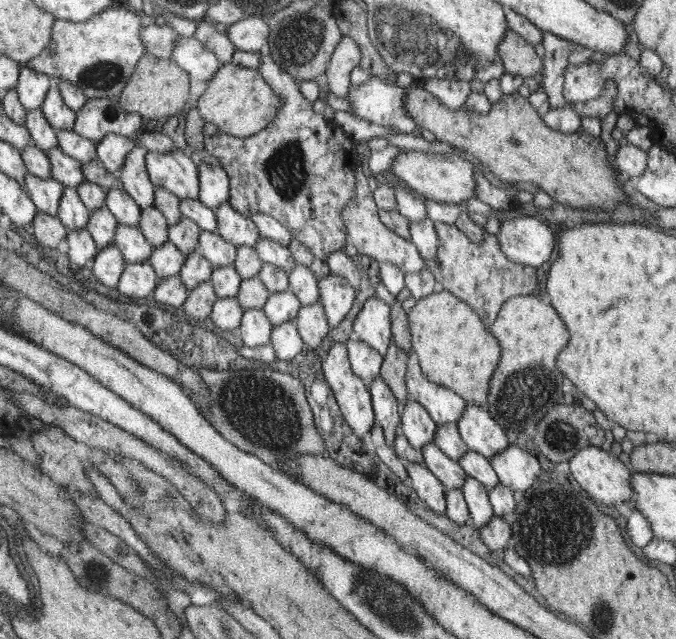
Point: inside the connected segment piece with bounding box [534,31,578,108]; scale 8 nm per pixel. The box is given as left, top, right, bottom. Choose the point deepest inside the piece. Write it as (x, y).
(555, 62)

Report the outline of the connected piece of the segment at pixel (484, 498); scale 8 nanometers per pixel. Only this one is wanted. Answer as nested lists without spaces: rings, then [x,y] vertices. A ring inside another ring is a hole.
[[[468,476],[464,479],[461,486],[467,507],[469,508],[469,517],[474,522],[477,530],[482,530],[490,518],[494,518],[493,506],[489,501],[489,493],[485,486],[475,478]]]

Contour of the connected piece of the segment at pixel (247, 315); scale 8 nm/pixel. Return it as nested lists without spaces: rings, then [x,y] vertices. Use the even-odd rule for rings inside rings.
[[[243,309],[243,315],[240,319],[237,334],[242,337],[244,344],[254,348],[255,346],[262,344],[270,344],[271,332],[273,324],[268,320],[263,309]]]

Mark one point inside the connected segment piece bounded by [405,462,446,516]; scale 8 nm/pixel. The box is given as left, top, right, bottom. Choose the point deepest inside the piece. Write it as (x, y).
(426, 485)

